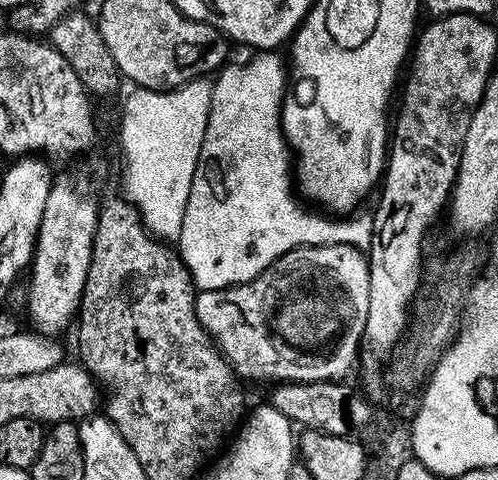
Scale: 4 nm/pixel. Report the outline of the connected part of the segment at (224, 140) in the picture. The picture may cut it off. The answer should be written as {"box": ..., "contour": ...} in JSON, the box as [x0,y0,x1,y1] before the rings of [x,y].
{"box":[178,51,372,290],"contour":[[[256,51],[251,55],[253,57],[241,65],[228,63],[219,70],[220,82],[217,80],[212,86],[206,135],[202,139],[194,183],[190,183],[190,199],[186,199],[178,252],[197,290],[225,289],[252,281],[279,257],[286,255],[286,251],[300,249],[303,245],[352,245],[364,251],[372,244],[372,223],[367,216],[352,215],[347,219],[337,219],[313,211],[298,200],[294,192],[294,177],[290,172],[290,150],[280,127],[280,109],[284,106],[290,73],[285,58],[283,61],[279,52]]]}

